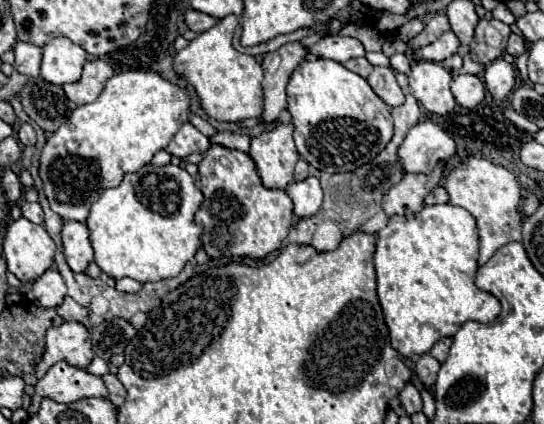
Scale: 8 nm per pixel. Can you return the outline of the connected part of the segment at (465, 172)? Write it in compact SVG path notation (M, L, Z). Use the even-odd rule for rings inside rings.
M468 158L460 166L456 166L448 178L444 188L450 194L450 204L466 208L478 222L480 236L480 260L478 264L486 264L492 254L508 242L522 240L522 214L520 214L520 186L512 172L496 166L484 158Z

